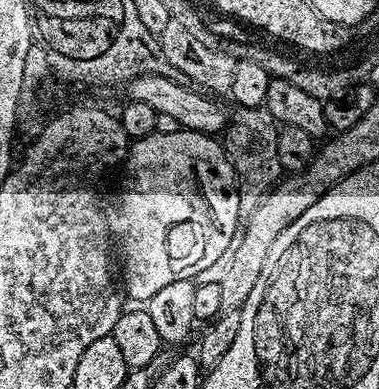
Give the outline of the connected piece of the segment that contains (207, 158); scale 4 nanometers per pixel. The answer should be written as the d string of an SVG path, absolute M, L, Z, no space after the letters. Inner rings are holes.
M176 128L172 134L153 133L144 138L138 139L130 147L129 153L125 159L125 167L127 166L127 183L123 186L123 191L115 198L111 210L109 206L109 229L114 245L117 247L117 254L123 257L123 278L121 274L121 286L125 291L126 297L132 298L132 303L146 304L153 296L157 296L157 292L161 292L161 288L169 288L169 284L173 281L189 281L198 279L201 272L205 272L205 268L209 268L209 264L213 264L213 260L217 260L217 256L221 256L221 252L230 250L237 238L237 231L241 226L241 214L239 218L239 210L241 211L241 190L237 185L237 175L235 167L223 155L221 147L215 143L214 137L200 134L198 130L184 130Z

